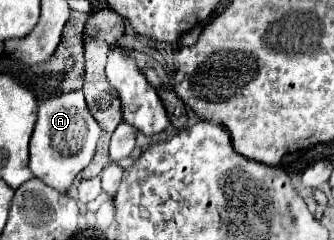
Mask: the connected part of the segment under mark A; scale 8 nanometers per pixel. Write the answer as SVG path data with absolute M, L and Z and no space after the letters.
M74 90L38 106L38 122L30 140L30 170L48 186L66 192L74 178L90 164L100 136L100 126L90 114L82 90Z

